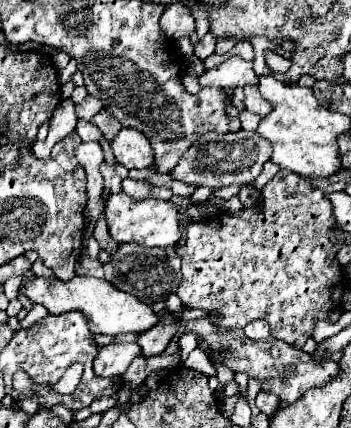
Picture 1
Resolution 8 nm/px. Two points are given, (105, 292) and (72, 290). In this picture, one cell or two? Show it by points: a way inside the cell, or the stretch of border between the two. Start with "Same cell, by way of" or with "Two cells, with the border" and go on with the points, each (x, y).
Same cell, by way of (88, 292)

